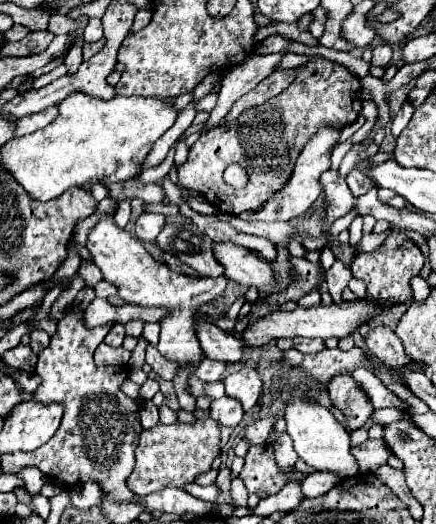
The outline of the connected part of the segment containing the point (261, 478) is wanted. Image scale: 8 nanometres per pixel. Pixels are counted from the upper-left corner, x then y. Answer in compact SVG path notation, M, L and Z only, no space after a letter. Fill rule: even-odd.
M260 444L260 446L252 446L248 450L248 454L244 456L244 468L240 472L240 478L250 494L268 498L268 496L280 492L282 486L290 480L302 482L306 478L306 474L298 472L296 468L292 468L288 472L282 470L276 464L272 444Z

